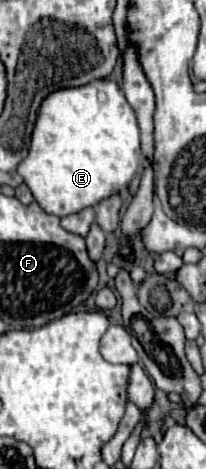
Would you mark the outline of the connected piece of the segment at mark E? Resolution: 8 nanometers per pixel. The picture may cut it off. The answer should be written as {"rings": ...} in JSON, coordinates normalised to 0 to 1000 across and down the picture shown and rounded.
{"rings":[[[461,168],[403,186],[286,190],[218,207],[150,288],[141,330],[92,352],[83,369],[141,394],[170,429],[189,441],[209,441],[209,450],[238,458],[325,463],[403,450],[403,441],[461,441],[461,433],[490,433],[519,424],[519,416],[558,416],[558,407],[617,407],[675,360],[675,343],[684,309],[655,237],[549,168]]]}

